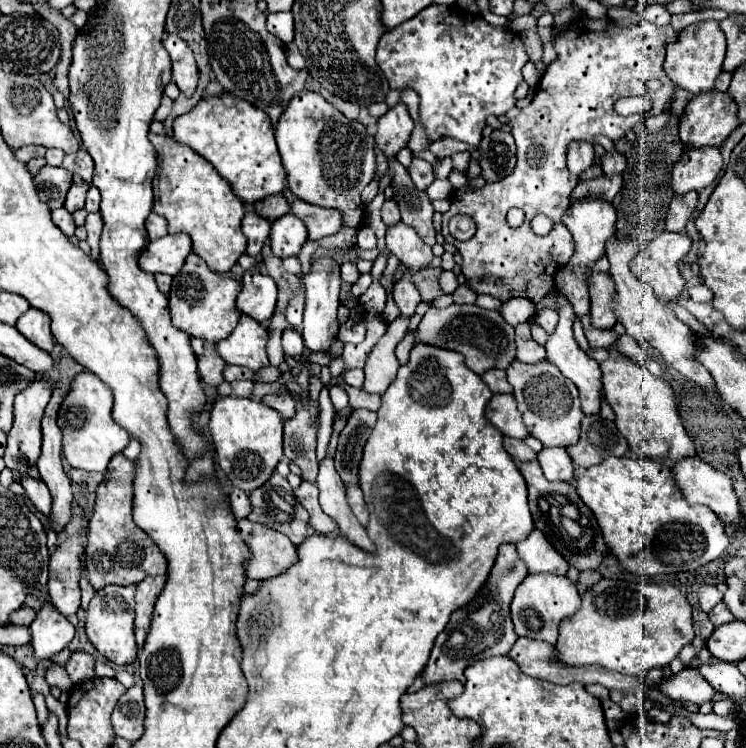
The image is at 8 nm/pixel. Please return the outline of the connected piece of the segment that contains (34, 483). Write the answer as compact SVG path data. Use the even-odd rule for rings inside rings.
M29 475L23 477L21 485L23 485L27 497L31 499L31 503L35 505L35 509L37 509L41 515L49 517L49 515L51 515L51 503L53 503L53 501L51 501L51 493L49 493L47 485L45 485L43 481L37 481L37 479L29 477Z

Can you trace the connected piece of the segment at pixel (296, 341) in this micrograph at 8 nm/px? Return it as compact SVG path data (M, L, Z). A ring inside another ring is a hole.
M295 329L283 331L283 353L287 357L299 357L299 355L303 355L303 349L305 349L305 345L303 345L303 337L299 331L295 331Z

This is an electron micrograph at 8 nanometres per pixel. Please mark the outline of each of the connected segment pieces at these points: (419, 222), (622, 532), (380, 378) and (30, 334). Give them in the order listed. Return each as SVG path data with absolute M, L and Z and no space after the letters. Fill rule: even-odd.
M397 159L389 161L391 173L391 189L393 189L393 199L399 205L401 211L401 221L405 225L415 227L419 237L427 245L435 245L435 229L433 229L433 205L431 199L427 197L425 191L417 191L407 169L397 163Z
M611 455L611 457L607 457L605 461L601 461L599 465L593 465L593 467L589 467L589 469L585 469L585 473L575 481L575 489L577 489L577 495L581 497L581 501L595 513L605 543L611 547L611 551L617 555L617 559L621 561L621 565L623 565L627 571L641 573L641 575L663 575L663 573L695 571L695 569L699 569L699 567L703 567L705 563L709 563L709 561L721 557L721 555L727 551L727 547L729 547L729 537L727 537L725 525L719 521L719 517L717 517L709 507L705 507L705 505L695 505L695 507L691 507L691 505L685 501L685 497L683 497L679 485L675 483L675 477L673 477L671 469L667 469L665 465L661 465L661 463L653 461L653 459L631 459L631 457L613 457L613 455Z
M397 317L395 321L391 321L387 333L379 339L379 343L369 353L365 363L365 383L363 383L365 391L383 395L389 383L395 379L399 361L393 355L393 351L395 345L405 337L409 329L409 321L411 321L409 317Z
M29 309L27 313L23 313L19 317L15 327L33 345L51 353L53 351L53 335L49 331L49 323L51 323L51 319L47 317L47 313L41 313L39 309Z

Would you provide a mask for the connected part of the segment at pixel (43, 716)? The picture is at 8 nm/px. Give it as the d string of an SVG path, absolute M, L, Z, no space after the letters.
M36 693L33 695L33 702L37 712L37 718L41 726L45 724L48 719L49 710L47 708L45 698L42 694Z

